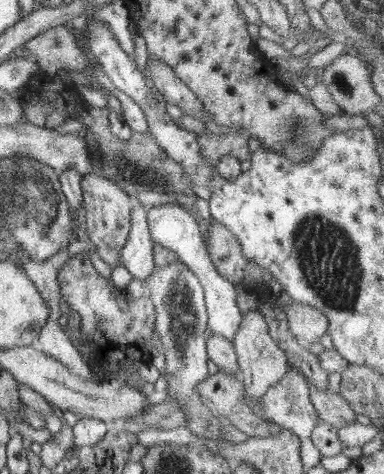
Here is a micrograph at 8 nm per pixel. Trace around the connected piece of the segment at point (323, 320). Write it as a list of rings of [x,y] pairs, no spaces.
[[[301,303],[288,304],[284,307],[284,313],[287,319],[287,324],[293,336],[304,345],[309,345],[313,342],[320,342],[321,336],[327,333],[328,322],[327,317],[316,308]]]

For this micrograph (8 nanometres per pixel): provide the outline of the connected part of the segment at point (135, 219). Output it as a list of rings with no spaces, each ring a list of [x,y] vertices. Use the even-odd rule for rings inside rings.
[[[131,197],[132,227],[119,253],[119,262],[130,275],[137,277],[146,288],[147,277],[158,268],[153,260],[152,240],[147,221],[147,207]]]

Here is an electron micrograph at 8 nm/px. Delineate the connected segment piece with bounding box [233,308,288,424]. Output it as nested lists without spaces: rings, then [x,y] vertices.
[[[249,308],[249,312],[242,313],[243,320],[240,324],[240,328],[236,330],[236,336],[234,336],[233,348],[237,354],[237,361],[241,368],[243,388],[254,406],[253,412],[257,416],[261,417],[266,422],[273,423],[271,419],[268,419],[264,414],[264,410],[258,407],[260,398],[266,394],[269,388],[274,387],[277,383],[283,380],[283,377],[287,374],[286,353],[280,349],[276,341],[269,333],[268,325],[262,314],[258,310],[252,310]]]

